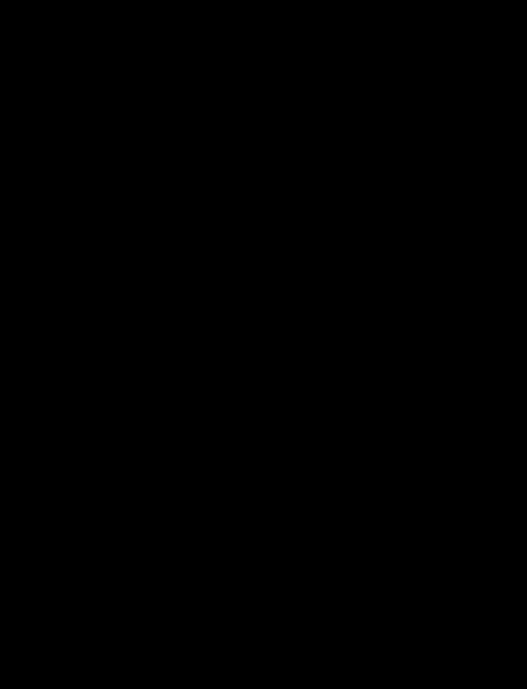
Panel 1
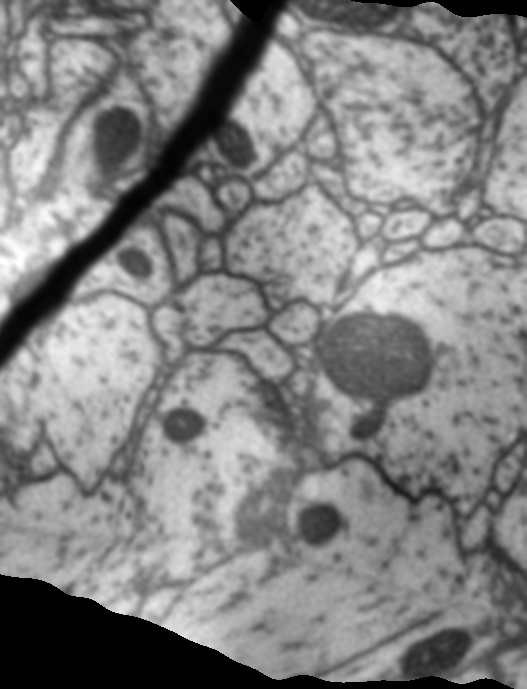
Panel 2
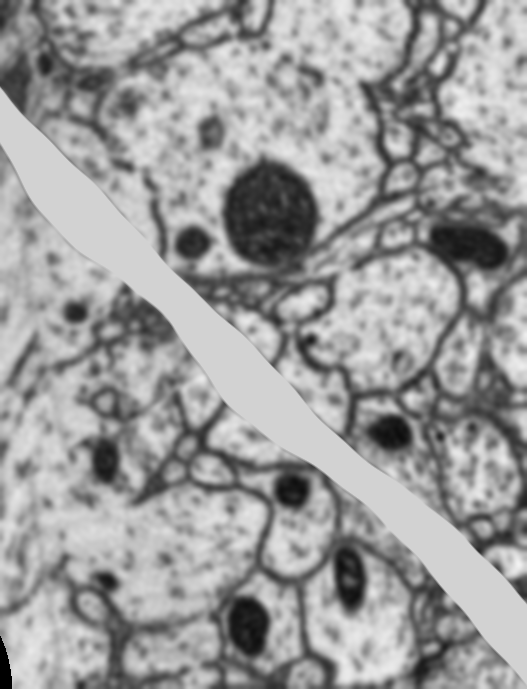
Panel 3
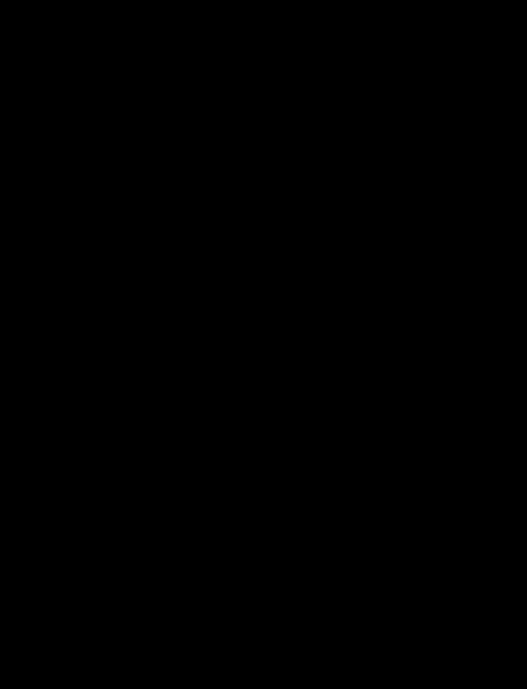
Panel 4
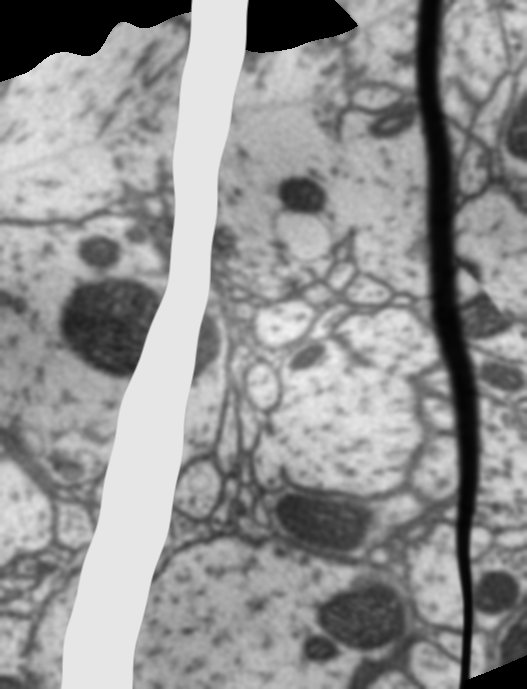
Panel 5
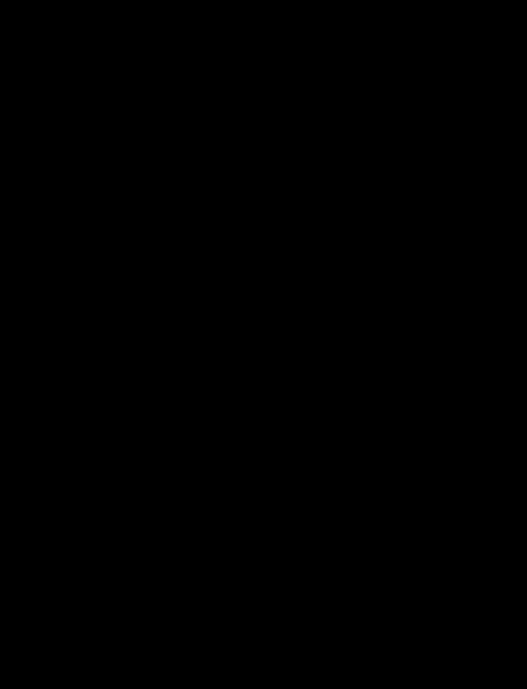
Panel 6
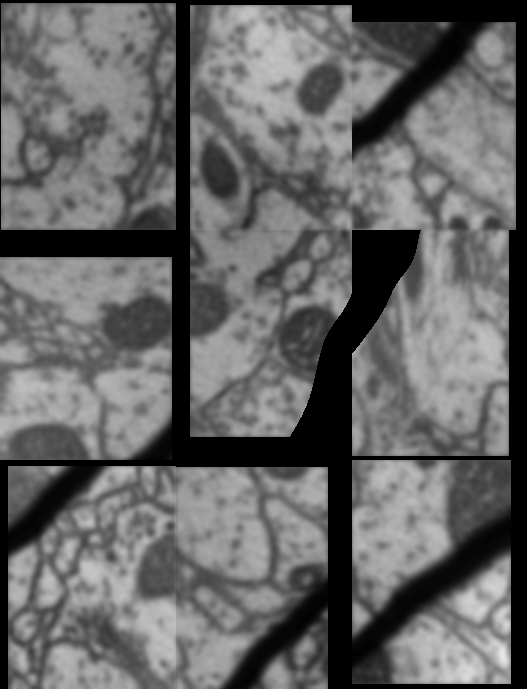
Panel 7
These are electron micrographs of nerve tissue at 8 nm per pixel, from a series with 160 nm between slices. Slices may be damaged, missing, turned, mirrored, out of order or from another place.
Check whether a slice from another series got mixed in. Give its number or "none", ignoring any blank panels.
none

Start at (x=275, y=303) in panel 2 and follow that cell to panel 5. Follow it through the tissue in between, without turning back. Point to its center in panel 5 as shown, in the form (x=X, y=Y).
(x=328, y=430)

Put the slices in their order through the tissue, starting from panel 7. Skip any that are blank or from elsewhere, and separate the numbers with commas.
7, 2, 3, 5

